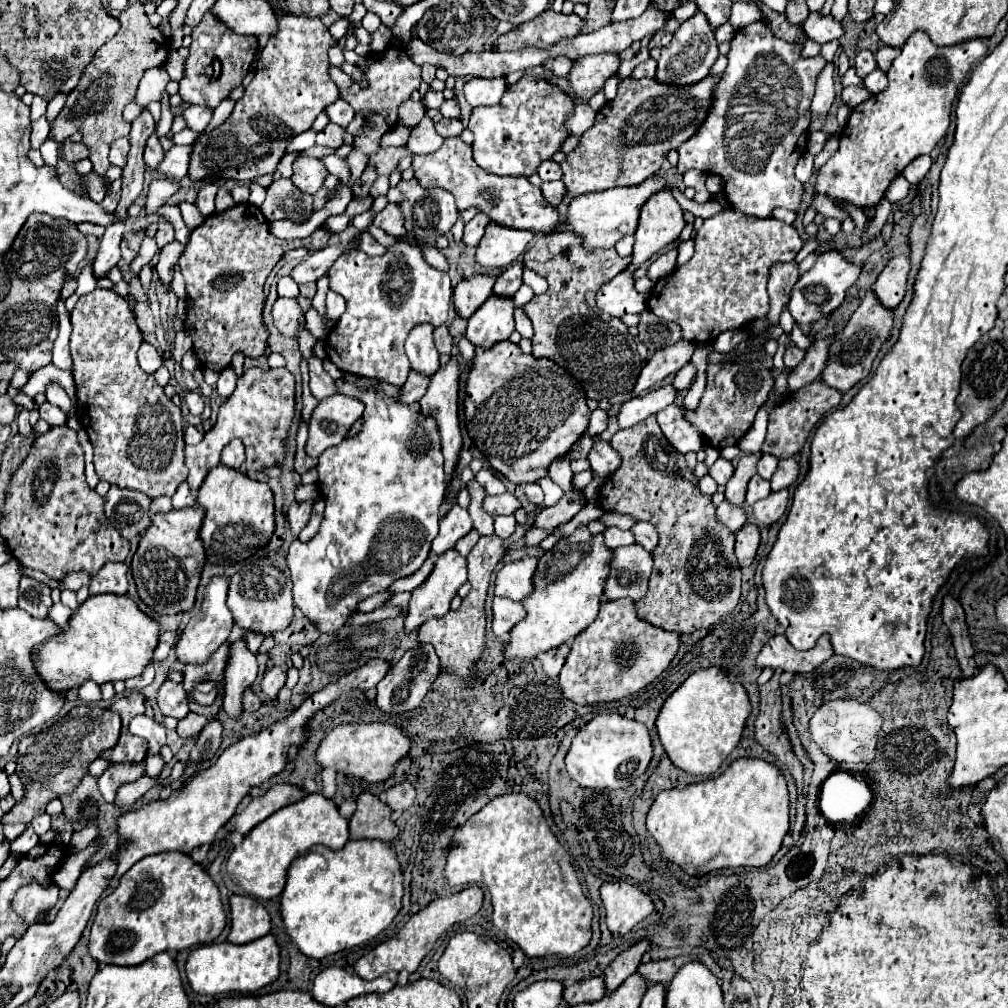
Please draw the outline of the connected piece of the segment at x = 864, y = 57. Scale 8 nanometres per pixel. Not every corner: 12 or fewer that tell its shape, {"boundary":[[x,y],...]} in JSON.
{"boundary":[[869,50],[855,56],[855,70],[859,78],[877,68],[875,56]]}

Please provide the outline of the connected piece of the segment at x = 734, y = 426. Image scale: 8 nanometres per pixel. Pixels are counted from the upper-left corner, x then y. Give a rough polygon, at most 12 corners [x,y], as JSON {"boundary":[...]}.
{"boundary":[[761,362],[707,364],[685,410],[711,448],[735,446],[773,388]]}

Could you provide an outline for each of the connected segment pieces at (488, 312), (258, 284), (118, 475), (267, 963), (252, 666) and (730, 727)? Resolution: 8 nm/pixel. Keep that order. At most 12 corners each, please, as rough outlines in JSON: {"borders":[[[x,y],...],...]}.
{"borders":[[[489,298],[469,320],[467,340],[491,348],[515,330],[513,300]],[[253,204],[197,226],[179,268],[205,368],[265,354],[263,284],[279,240]],[[113,290],[71,312],[77,418],[101,480],[173,496],[181,408],[137,364]],[[273,934],[199,946],[185,970],[199,994],[251,994],[279,978]],[[243,640],[231,650],[223,710],[243,714],[243,692],[257,678],[257,658]],[[717,666],[663,704],[657,732],[681,770],[711,776],[751,704]]]}

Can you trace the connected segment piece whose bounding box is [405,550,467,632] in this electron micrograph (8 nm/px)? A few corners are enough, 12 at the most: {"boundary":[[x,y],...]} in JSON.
{"boundary":[[457,550],[437,558],[431,578],[413,590],[405,630],[449,612],[467,562]]}

